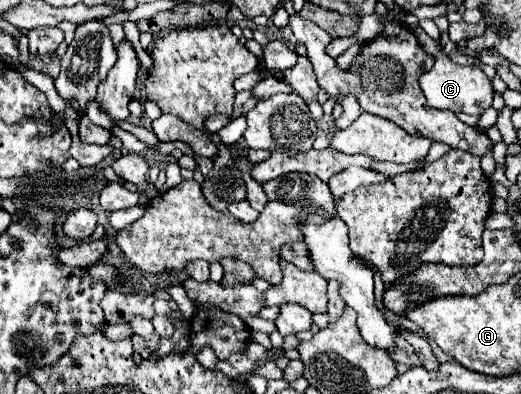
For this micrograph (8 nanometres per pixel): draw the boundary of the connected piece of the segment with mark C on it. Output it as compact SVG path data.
M440 54L434 58L432 70L424 72L420 78L420 88L432 108L450 110L450 112L464 112L480 116L488 106L492 106L492 84L480 68L460 66L452 62L448 56Z

